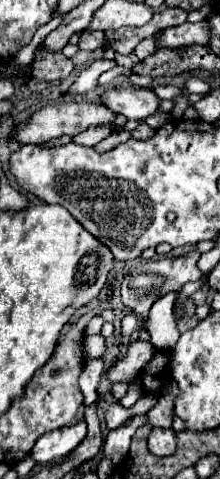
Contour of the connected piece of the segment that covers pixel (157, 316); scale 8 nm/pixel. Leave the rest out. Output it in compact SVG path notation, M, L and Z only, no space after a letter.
M168 292L162 300L156 300L150 308L150 318L144 321L144 329L150 334L150 343L159 350L174 348L180 337L172 314L174 298L176 292Z

